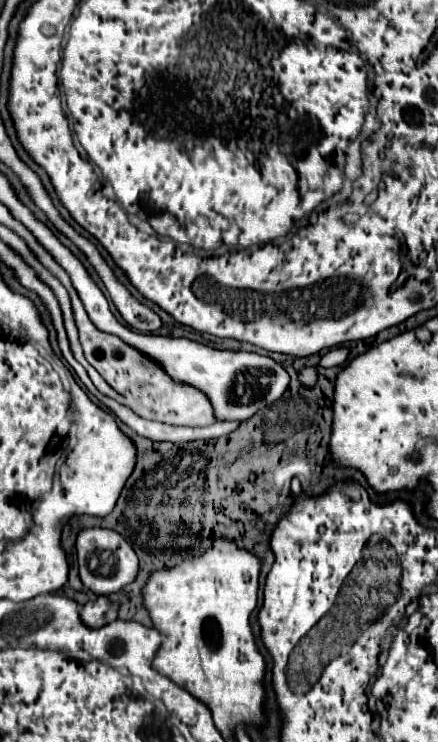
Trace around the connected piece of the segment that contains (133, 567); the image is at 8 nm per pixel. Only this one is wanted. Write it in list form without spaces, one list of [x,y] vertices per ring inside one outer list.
[[[90,527],[82,529],[76,535],[76,555],[78,555],[78,569],[82,583],[94,591],[96,595],[108,595],[120,591],[124,585],[132,583],[138,573],[138,557],[134,549],[120,537],[120,533],[112,529],[102,529],[102,527]]]

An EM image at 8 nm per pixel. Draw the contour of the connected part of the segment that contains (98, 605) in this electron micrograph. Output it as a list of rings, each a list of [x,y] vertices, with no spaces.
[[[98,597],[96,601],[88,601],[80,609],[80,621],[84,621],[84,625],[92,629],[112,623],[116,615],[118,615],[118,607],[108,597]]]

